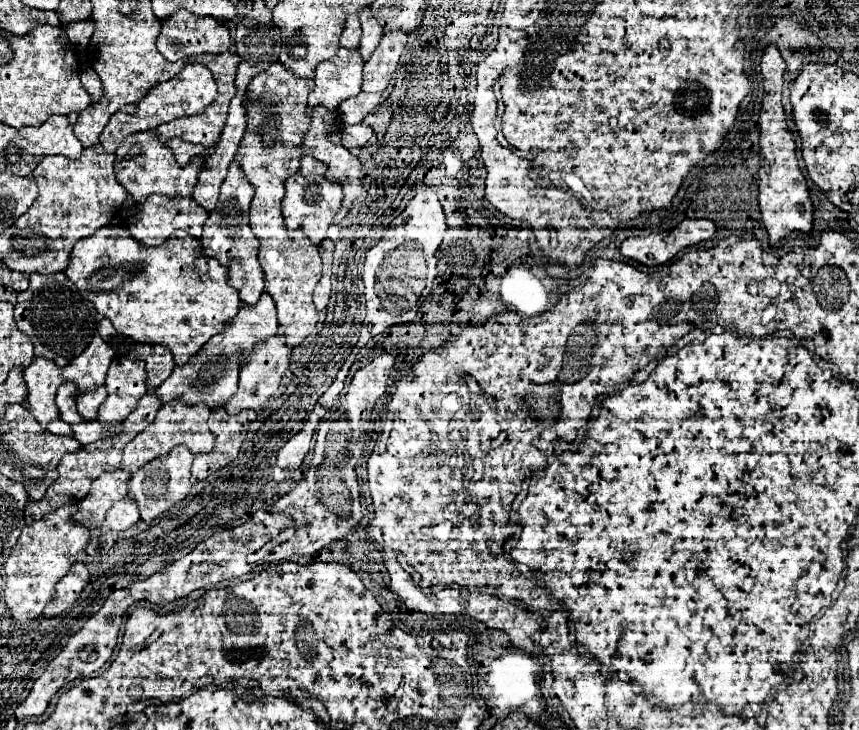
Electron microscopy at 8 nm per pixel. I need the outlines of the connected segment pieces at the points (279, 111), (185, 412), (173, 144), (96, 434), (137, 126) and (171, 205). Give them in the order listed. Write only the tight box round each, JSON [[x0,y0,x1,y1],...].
[[235,63,321,347],[121,399,215,475],[167,137,215,167],[73,423,117,445],[101,63,217,151],[123,193,209,247]]

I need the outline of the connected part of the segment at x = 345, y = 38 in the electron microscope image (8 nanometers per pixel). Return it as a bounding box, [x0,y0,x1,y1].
[341,17,361,49]

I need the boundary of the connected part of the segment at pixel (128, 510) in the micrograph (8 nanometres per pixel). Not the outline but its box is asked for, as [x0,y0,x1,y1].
[103,497,139,531]

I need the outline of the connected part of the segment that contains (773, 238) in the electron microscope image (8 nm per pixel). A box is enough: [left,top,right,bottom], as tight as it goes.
[759,47,813,245]

